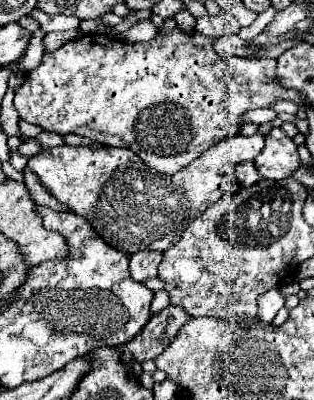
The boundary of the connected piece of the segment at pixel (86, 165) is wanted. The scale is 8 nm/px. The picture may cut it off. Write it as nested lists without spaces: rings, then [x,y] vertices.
[[[260,133],[244,137],[232,135],[212,149],[204,151],[188,167],[174,175],[162,175],[148,169],[132,149],[118,147],[54,147],[42,149],[28,159],[28,169],[36,173],[40,183],[66,205],[72,213],[90,221],[92,229],[114,249],[134,255],[142,249],[166,251],[180,241],[182,231],[198,217],[208,205],[218,201],[224,193],[236,193],[238,181],[234,167],[240,161],[254,159],[264,147]]]

